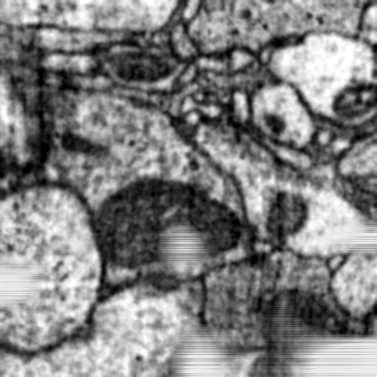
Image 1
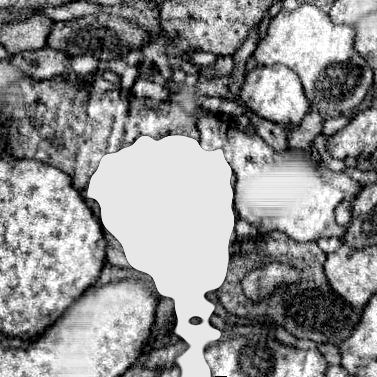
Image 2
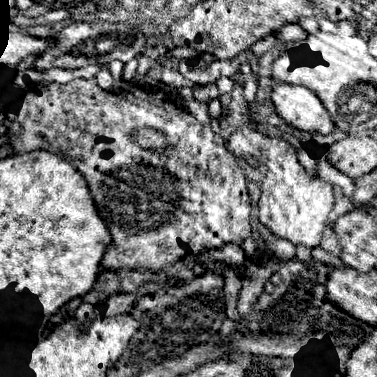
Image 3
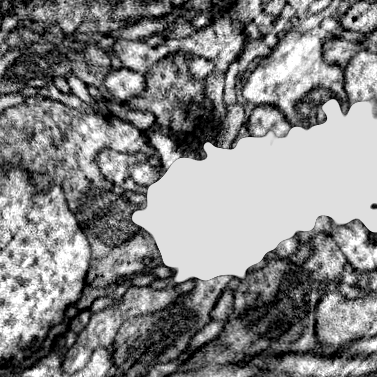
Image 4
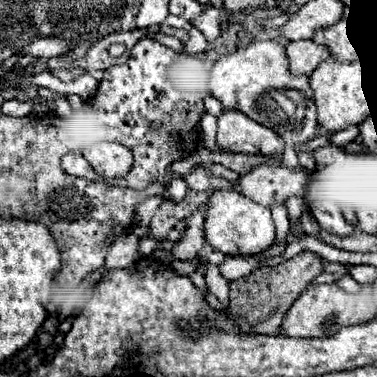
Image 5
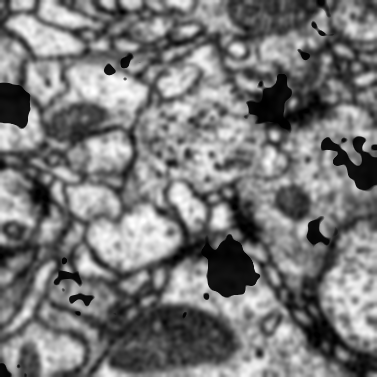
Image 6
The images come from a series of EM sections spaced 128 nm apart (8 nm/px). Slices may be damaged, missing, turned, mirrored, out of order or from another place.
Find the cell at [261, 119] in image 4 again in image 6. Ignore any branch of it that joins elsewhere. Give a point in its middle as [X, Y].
[111, 150]

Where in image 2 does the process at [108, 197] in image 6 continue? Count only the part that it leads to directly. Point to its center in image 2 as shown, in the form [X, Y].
[371, 128]

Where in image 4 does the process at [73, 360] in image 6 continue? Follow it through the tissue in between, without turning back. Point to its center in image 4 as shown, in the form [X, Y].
[341, 321]

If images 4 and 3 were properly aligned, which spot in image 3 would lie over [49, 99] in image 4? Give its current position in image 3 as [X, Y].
[79, 91]

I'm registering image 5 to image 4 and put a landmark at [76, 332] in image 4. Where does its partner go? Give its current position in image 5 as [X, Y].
[59, 338]

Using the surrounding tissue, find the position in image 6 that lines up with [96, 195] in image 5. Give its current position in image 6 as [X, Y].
[256, 191]

